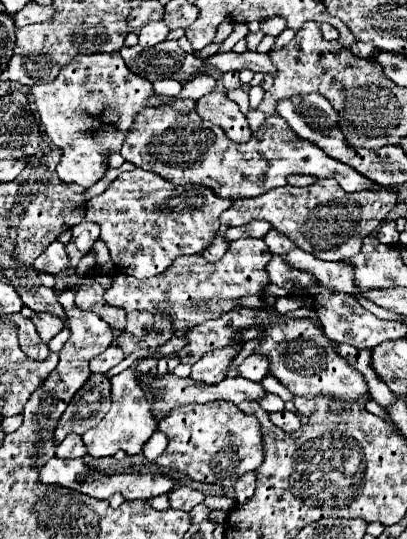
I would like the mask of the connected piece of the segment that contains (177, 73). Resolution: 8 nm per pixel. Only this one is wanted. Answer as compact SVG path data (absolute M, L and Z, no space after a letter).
M162 41L150 49L142 49L140 45L122 47L120 57L132 73L152 83L158 79L176 79L186 83L190 77L202 75L206 71L206 65L200 57L184 53L178 45L174 45L174 41Z

